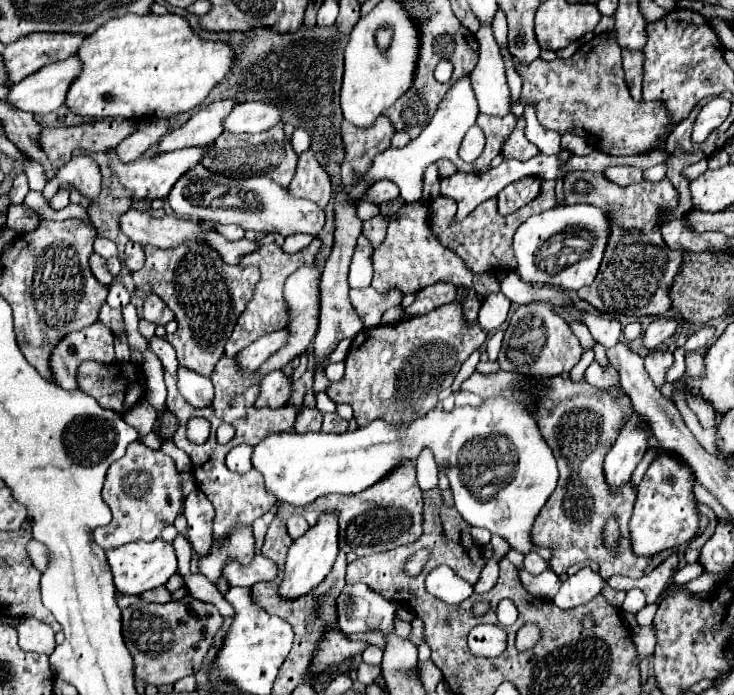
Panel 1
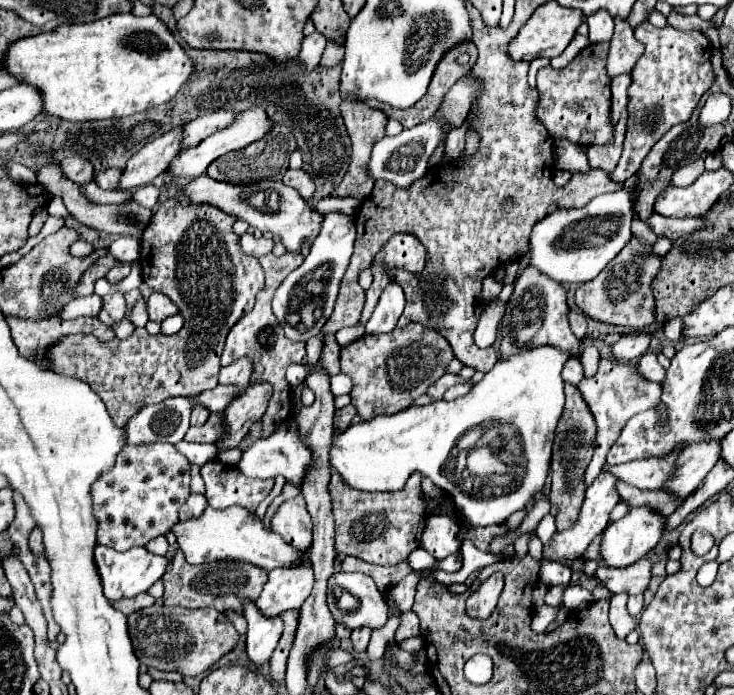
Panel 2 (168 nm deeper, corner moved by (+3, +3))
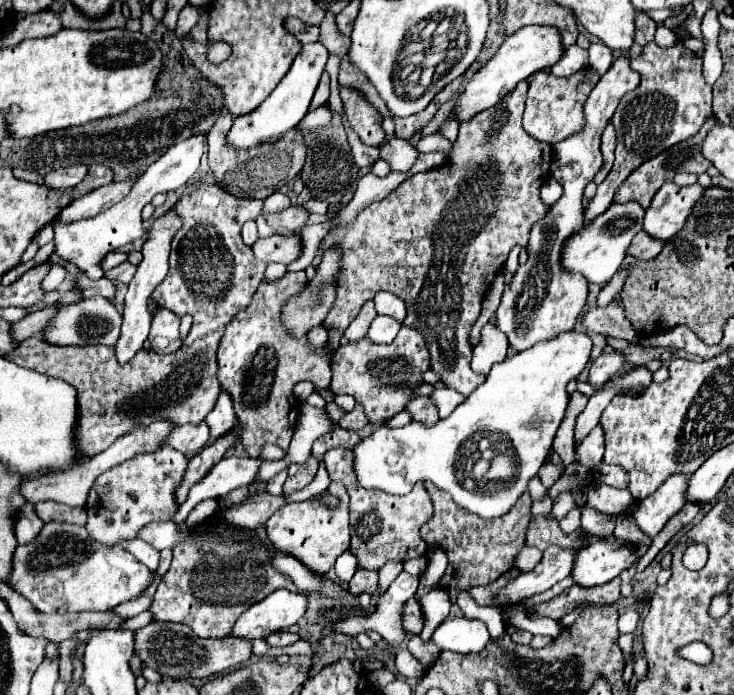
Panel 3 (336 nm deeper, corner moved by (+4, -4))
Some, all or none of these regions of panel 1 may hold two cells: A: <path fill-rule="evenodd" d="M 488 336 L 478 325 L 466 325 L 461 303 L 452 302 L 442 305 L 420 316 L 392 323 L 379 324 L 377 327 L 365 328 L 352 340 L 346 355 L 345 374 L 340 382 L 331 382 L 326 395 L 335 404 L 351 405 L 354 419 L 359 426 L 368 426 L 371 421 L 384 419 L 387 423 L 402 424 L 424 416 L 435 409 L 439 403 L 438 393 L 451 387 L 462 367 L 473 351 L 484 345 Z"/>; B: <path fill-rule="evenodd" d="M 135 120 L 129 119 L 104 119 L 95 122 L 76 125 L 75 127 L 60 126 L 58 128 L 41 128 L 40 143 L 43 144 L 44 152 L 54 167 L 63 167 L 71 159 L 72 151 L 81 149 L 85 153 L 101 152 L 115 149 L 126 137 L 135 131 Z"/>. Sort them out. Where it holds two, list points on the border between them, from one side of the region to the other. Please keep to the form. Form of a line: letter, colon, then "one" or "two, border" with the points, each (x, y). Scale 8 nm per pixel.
A: one
B: one

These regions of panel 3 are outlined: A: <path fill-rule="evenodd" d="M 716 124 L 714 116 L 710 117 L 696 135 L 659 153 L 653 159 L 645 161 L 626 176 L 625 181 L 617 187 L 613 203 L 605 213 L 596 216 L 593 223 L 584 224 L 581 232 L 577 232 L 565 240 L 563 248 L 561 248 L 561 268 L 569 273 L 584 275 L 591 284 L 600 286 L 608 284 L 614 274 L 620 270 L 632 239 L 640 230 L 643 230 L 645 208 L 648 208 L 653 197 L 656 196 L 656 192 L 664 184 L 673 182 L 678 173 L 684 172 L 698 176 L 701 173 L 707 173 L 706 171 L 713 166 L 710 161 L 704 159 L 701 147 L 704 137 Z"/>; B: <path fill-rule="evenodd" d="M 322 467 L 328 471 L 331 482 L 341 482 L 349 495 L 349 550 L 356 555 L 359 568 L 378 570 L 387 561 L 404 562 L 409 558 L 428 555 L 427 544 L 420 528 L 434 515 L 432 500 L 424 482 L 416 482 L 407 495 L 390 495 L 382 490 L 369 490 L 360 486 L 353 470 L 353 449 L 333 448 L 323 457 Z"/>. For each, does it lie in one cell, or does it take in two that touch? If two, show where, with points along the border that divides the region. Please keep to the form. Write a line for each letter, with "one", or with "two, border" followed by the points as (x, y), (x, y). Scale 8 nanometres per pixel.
A: two, border (613, 203), (636, 200), (645, 207)
B: one

